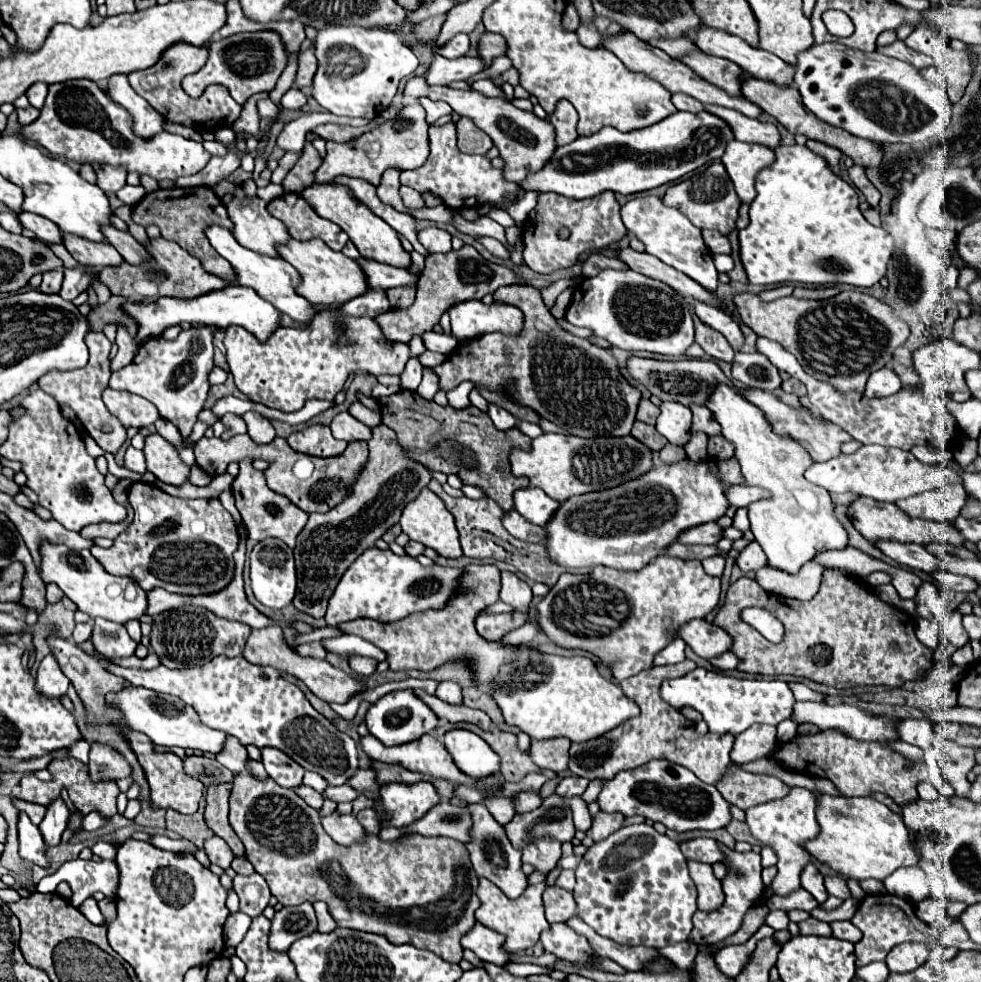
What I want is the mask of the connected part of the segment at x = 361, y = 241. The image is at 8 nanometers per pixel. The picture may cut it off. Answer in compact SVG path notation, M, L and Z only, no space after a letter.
M312 184L310 188L306 188L302 192L302 196L312 204L312 208L322 218L332 220L334 224L338 224L348 234L348 238L354 242L354 246L358 248L362 258L376 260L376 262L390 264L390 266L398 266L398 268L410 268L412 266L412 258L402 248L398 232L390 224L386 224L380 216L374 216L374 212L370 212L360 200L354 200L354 196L350 196L348 188L340 188L338 184Z

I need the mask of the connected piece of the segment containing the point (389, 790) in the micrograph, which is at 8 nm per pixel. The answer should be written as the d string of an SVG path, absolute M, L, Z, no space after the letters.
M430 782L416 784L382 784L378 798L374 800L374 810L384 816L380 828L396 826L404 828L420 820L432 806L440 802L440 794Z

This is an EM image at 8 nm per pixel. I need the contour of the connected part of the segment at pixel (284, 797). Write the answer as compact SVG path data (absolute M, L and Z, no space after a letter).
M226 736L222 752L216 759L234 774L230 794L230 826L246 848L246 858L254 870L262 874L270 886L270 892L282 906L298 906L306 900L322 900L328 904L330 914L338 926L374 932L386 936L392 944L412 944L416 948L432 950L446 962L462 960L462 934L474 926L474 910L480 900L476 898L478 876L470 864L464 844L450 838L426 838L410 834L404 842L382 842L376 836L366 836L366 842L340 846L322 828L320 814L310 808L294 790L280 788L272 778L256 780L246 767L246 747L234 736Z

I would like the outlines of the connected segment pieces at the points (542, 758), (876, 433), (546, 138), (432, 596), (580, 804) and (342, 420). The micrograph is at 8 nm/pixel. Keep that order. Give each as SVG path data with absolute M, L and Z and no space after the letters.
M554 738L554 740L532 740L530 744L530 758L544 770L566 772L568 770L568 748L570 740Z
M758 336L756 350L760 354L768 356L770 362L778 370L788 372L790 376L798 378L808 388L808 398L812 402L812 408L816 412L820 412L824 418L828 418L830 422L844 428L852 438L856 438L862 444L880 444L880 446L896 446L902 450L910 450L914 444L930 444L934 426L958 430L954 416L938 400L922 398L912 390L900 390L898 394L892 394L888 398L872 398L872 400L860 392L846 392L844 394L844 392L838 392L836 388L832 388L830 384L814 380L810 374L806 374L804 368L794 358L794 354L786 352L780 344Z
M412 76L406 80L404 84L404 96L406 98L418 98L418 96L430 96L434 100L444 100L452 106L452 110L460 116L470 118L480 130L484 130L494 146L500 150L500 158L504 160L504 168L502 168L502 176L508 182L516 182L522 184L526 180L528 174L538 172L540 168L544 168L544 164L552 158L554 150L556 150L556 140L554 140L554 126L546 120L540 120L534 112L526 112L520 110L516 106L512 106L506 100L492 100L492 98L484 98L482 94L470 90L452 90L448 86L428 86L426 84L426 76Z
M368 548L362 556L352 562L346 574L340 578L336 586L328 612L326 624L336 626L340 622L348 622L354 618L374 618L380 622L396 622L406 618L408 614L422 612L428 608L442 608L448 596L456 590L456 580L462 574L458 568L444 568L444 566L422 566L412 556L396 556L392 550Z
M574 796L568 800L570 802L570 808L572 808L572 814L574 814L574 824L578 830L586 832L592 824L592 818L590 818L590 812L588 812L588 804L586 800L582 800L582 796Z
M340 412L330 422L330 430L336 438L342 440L370 440L370 430L356 418L352 418L348 412Z

